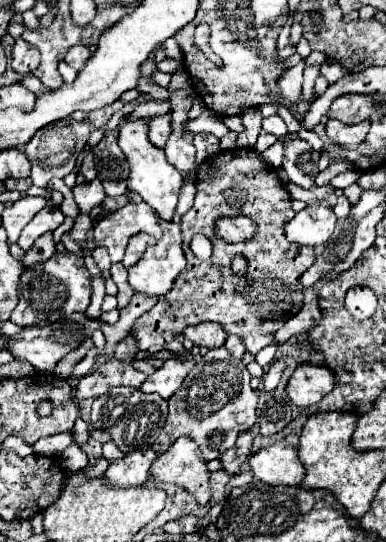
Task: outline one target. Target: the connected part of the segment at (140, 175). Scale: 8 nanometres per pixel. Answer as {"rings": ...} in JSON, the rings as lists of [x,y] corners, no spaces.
{"rings":[[[138,118],[138,120],[120,120],[120,136],[118,136],[118,146],[122,148],[128,164],[130,164],[130,176],[128,176],[128,190],[136,192],[142,196],[146,204],[150,204],[160,218],[172,220],[176,202],[178,202],[178,192],[182,188],[182,174],[166,160],[164,150],[152,146],[148,140],[148,120]]]}

